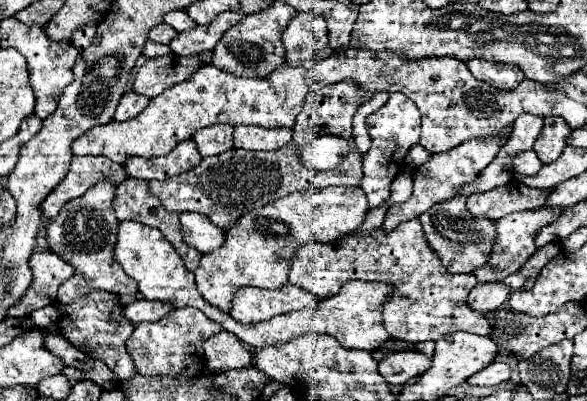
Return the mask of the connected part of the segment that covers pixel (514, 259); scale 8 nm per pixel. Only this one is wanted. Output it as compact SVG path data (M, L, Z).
M533 209L533 211L521 211L521 213L511 213L507 217L501 217L499 221L495 221L495 229L497 229L497 241L493 245L493 251L489 253L489 259L487 259L487 265L483 267L477 267L473 271L473 275L479 279L479 283L485 283L485 281L503 281L505 277L509 277L511 273L519 271L525 261L531 257L531 253L535 253L535 243L533 243L533 237L535 233L549 225L551 221L555 221L555 217L561 213L561 209Z

